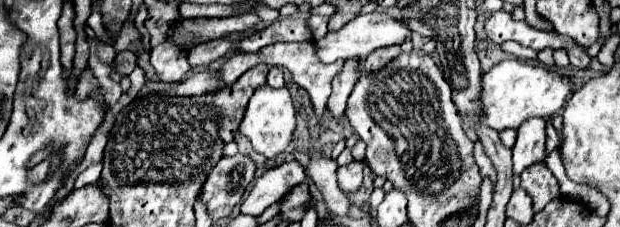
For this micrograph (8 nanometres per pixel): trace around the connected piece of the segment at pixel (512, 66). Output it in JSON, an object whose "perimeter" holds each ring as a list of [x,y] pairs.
{"perimeter":[[[504,60],[492,66],[490,72],[482,74],[482,92],[480,92],[482,120],[480,122],[500,132],[506,128],[516,130],[524,120],[532,116],[552,118],[552,114],[566,104],[572,92],[572,86],[574,86],[572,80],[562,78],[556,72],[546,70],[542,66],[532,66],[520,60]]]}

